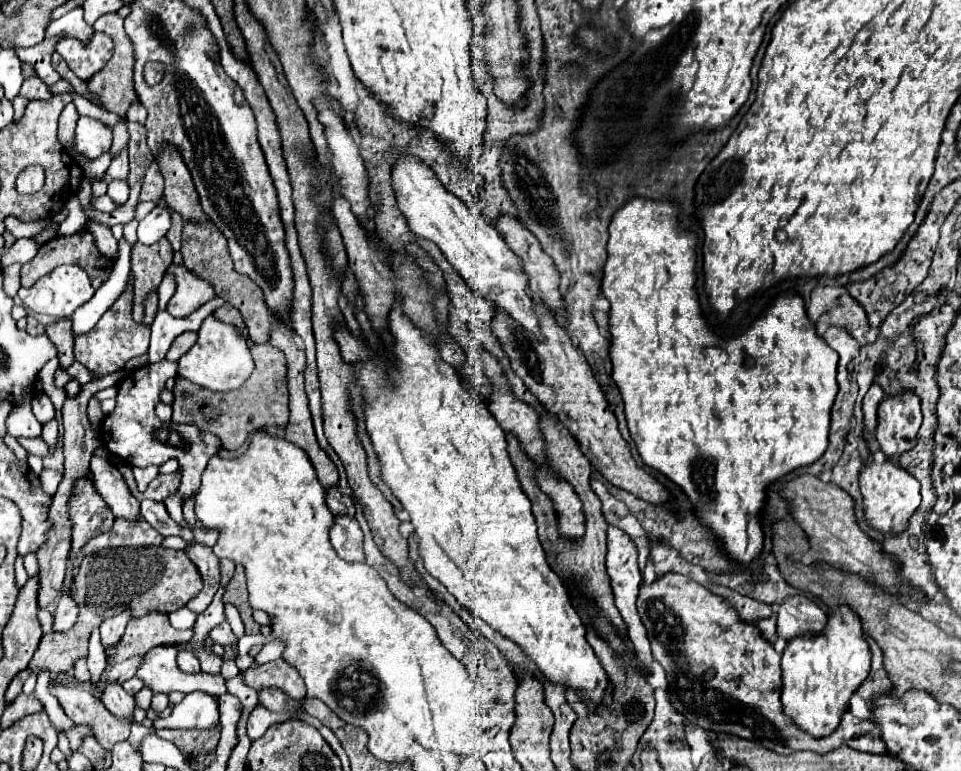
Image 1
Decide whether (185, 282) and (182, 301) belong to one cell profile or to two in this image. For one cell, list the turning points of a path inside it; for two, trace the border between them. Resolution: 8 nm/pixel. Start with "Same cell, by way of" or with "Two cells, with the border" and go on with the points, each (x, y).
Same cell, by way of (184, 292)

